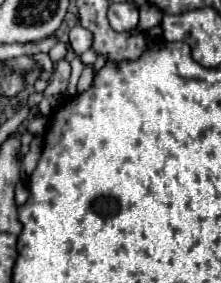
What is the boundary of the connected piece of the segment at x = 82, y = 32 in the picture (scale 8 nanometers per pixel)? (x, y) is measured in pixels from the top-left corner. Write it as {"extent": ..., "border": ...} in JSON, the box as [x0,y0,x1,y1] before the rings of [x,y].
{"extent":[70,25,92,55],"border":[[[80,25],[70,31],[70,49],[76,55],[82,55],[86,49],[90,49],[90,45],[92,45],[92,33],[90,31],[80,27]]]}

